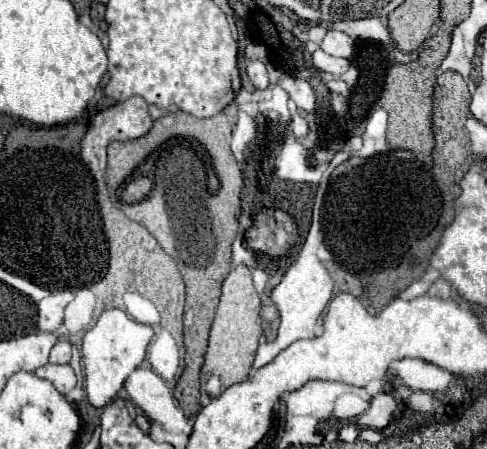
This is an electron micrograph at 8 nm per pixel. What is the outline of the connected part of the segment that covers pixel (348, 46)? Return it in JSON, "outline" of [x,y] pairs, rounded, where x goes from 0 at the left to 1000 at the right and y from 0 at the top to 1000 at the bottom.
{"outline":[[[676,65],[663,96],[659,96],[659,109],[684,127],[708,127],[717,131],[725,122],[725,87],[717,78],[708,78],[704,69],[684,69]]]}

